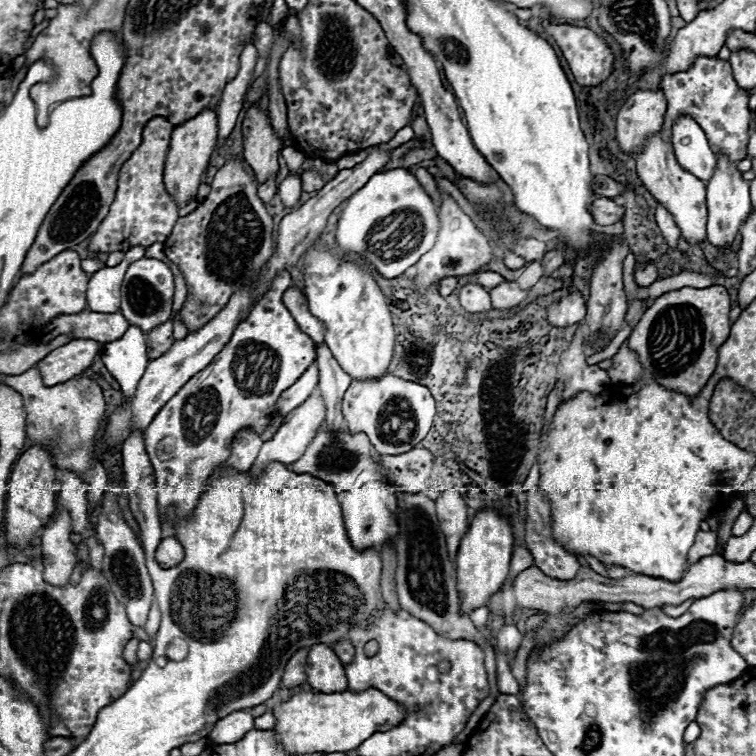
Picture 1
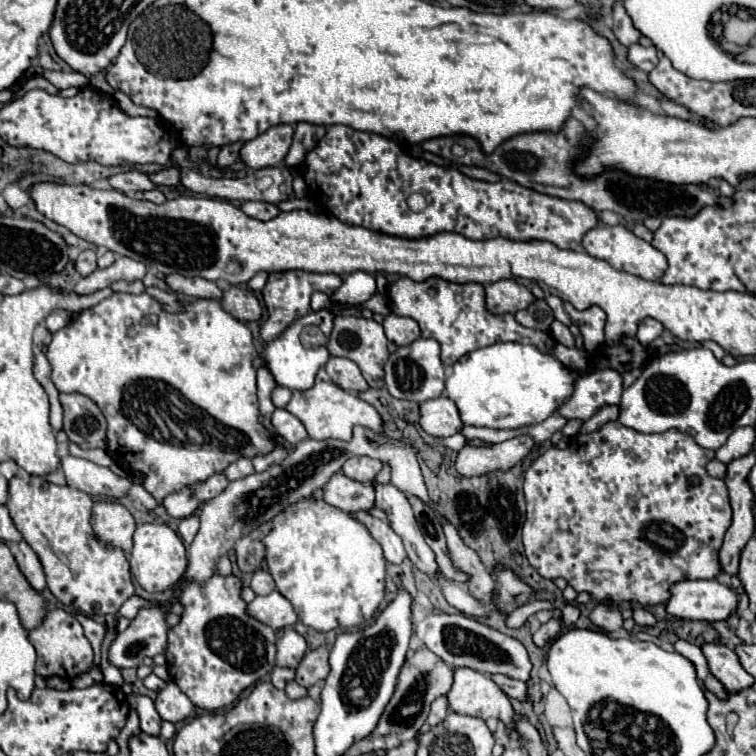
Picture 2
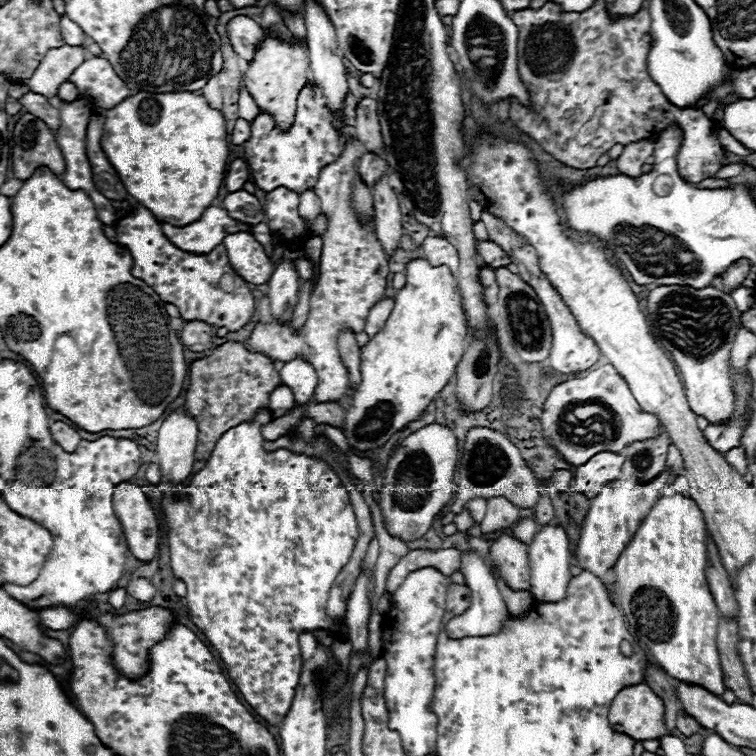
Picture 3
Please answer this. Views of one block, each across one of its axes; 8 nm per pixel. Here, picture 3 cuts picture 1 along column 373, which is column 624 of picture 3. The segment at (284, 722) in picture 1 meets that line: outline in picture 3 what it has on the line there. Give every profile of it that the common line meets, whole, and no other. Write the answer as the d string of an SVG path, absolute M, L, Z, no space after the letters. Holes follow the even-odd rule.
M644 682L636 684L636 686L628 686L628 688L624 688L616 694L616 698L610 704L608 722L610 722L610 728L614 732L626 734L636 742L640 742L640 740L658 740L658 738L668 734L666 722L664 722L664 702Z

